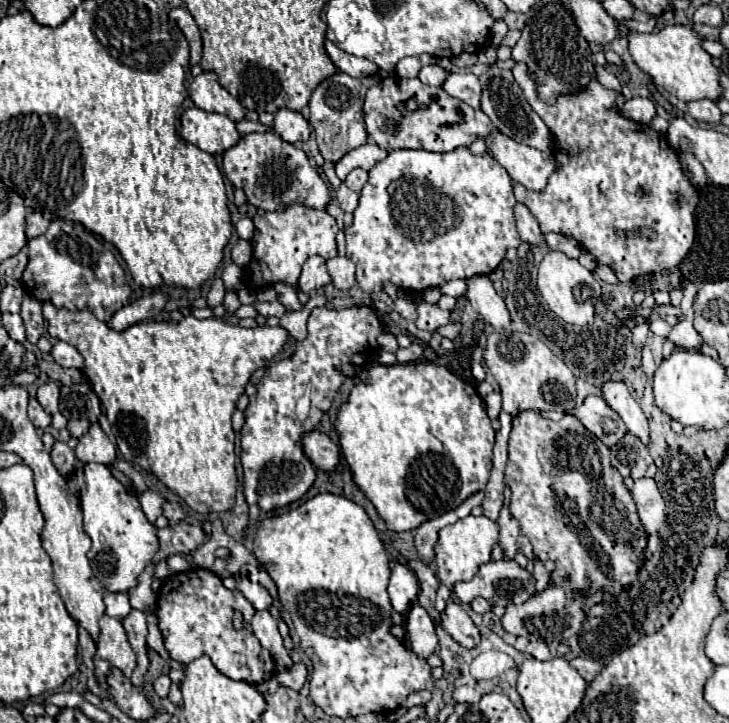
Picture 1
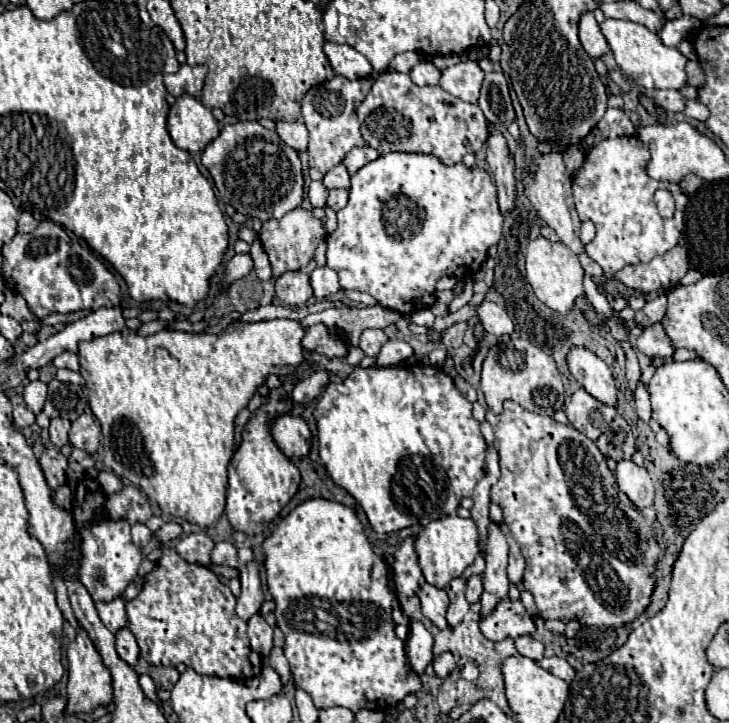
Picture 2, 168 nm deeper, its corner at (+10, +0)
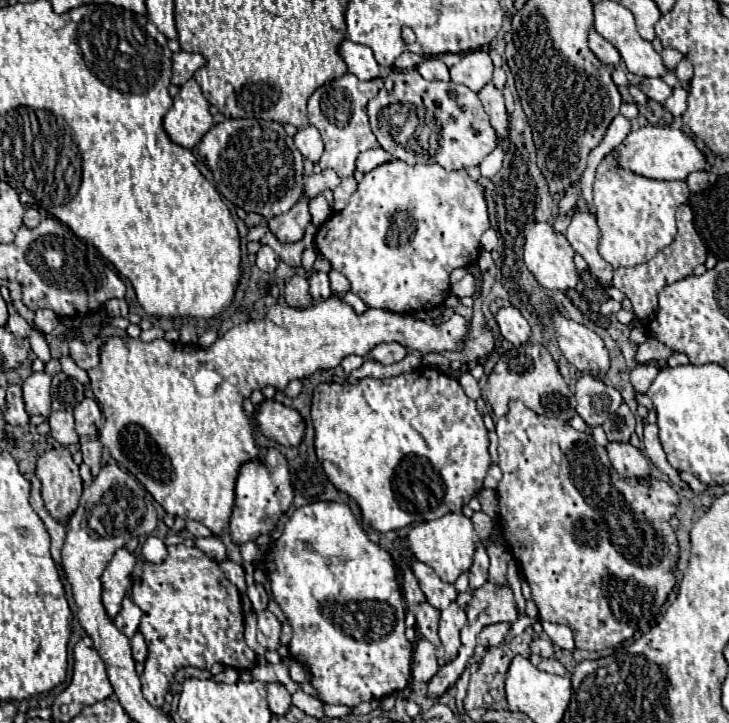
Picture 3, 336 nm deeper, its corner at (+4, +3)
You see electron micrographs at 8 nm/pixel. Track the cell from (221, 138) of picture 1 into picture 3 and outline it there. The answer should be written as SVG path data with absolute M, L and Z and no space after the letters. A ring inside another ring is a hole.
M189 78L173 98L173 106L163 118L163 128L175 144L193 148L211 126L213 116L209 112L209 102L203 98L199 84Z

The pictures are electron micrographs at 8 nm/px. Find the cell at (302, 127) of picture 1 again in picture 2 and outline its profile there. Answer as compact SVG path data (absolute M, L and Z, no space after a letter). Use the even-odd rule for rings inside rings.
M301 119L299 121L275 121L275 123L277 123L275 131L289 147L293 147L295 151L307 149L307 127Z

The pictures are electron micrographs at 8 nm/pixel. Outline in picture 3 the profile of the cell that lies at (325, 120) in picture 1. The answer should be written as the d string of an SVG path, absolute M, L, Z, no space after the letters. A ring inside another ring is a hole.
M345 74L339 80L333 80L321 88L317 88L313 92L313 96L309 98L309 124L315 126L321 132L323 144L325 144L325 152L319 160L319 166L331 168L335 170L341 178L353 176L355 172L355 160L361 152L369 150L369 148L377 148L379 142L375 138L375 134L369 128L369 118L365 112L367 102L379 92L379 84L381 80L371 80L371 82L361 82L357 80L357 76L353 74Z

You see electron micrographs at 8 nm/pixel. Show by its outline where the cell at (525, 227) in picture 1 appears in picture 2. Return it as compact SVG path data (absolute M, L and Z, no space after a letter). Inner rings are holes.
M501 133L489 135L489 149L487 149L487 163L493 169L495 185L499 191L499 209L501 213L511 213L517 201L517 187L515 187L515 167L513 159L507 151L507 141Z

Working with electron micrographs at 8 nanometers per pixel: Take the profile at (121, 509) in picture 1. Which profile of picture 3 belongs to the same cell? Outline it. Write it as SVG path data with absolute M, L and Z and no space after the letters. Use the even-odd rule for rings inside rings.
M119 548L101 576L103 604L105 604L107 616L111 620L115 618L115 614L119 614L121 600L125 598L127 588L131 586L133 566L135 566L135 556L131 552L127 552L125 548Z

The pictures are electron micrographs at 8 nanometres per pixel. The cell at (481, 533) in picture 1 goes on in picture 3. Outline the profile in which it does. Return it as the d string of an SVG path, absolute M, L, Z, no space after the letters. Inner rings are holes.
M445 514L443 518L423 522L411 528L407 538L409 538L409 550L413 552L413 556L425 562L427 566L431 566L439 574L439 578L449 584L453 584L459 578L459 574L471 568L473 550L475 550L475 544L479 542L479 536L475 534L471 518L463 514Z

